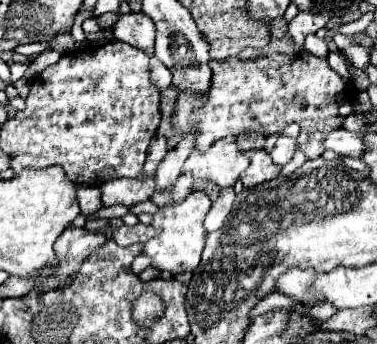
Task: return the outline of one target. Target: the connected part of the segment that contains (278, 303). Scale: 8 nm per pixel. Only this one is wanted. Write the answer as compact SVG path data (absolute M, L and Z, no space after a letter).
M271 293L271 295L267 295L263 301L259 301L259 303L251 309L249 321L253 321L255 317L259 317L259 315L263 315L263 313L267 313L267 311L273 311L273 309L291 309L291 305L295 305L295 303L297 303L297 301L289 299L287 295Z

